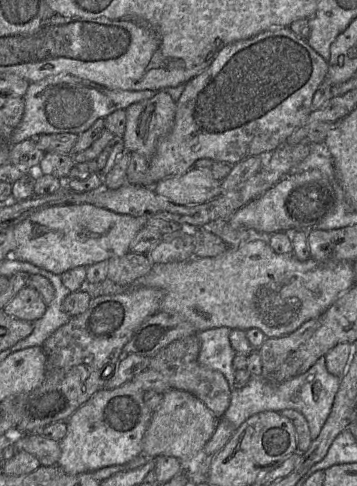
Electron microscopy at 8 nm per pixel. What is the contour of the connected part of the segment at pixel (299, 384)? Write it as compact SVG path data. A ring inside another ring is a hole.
M325 356L320 357L304 374L280 384L270 383L265 374L251 376L243 388L232 390L230 405L223 417L237 429L248 418L257 413L264 411L281 412L284 409L295 409L305 416L309 425L311 438L315 440L319 436L331 412L340 382L340 377L328 372Z

